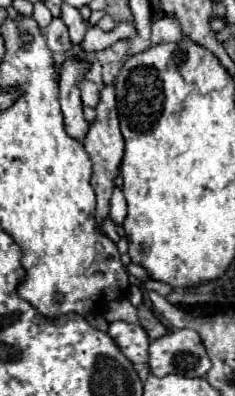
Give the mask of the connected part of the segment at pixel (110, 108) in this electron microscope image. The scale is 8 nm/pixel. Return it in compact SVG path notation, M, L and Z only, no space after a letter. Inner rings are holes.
M104 86L100 92L100 102L96 106L96 120L90 124L90 132L86 134L84 140L84 148L90 156L90 160L94 162L94 174L92 174L92 188L96 192L96 220L100 222L104 216L108 216L110 210L110 196L112 196L112 188L114 188L114 180L118 176L118 168L124 156L124 140L118 128L118 110L116 110L116 98L114 98L114 86Z

